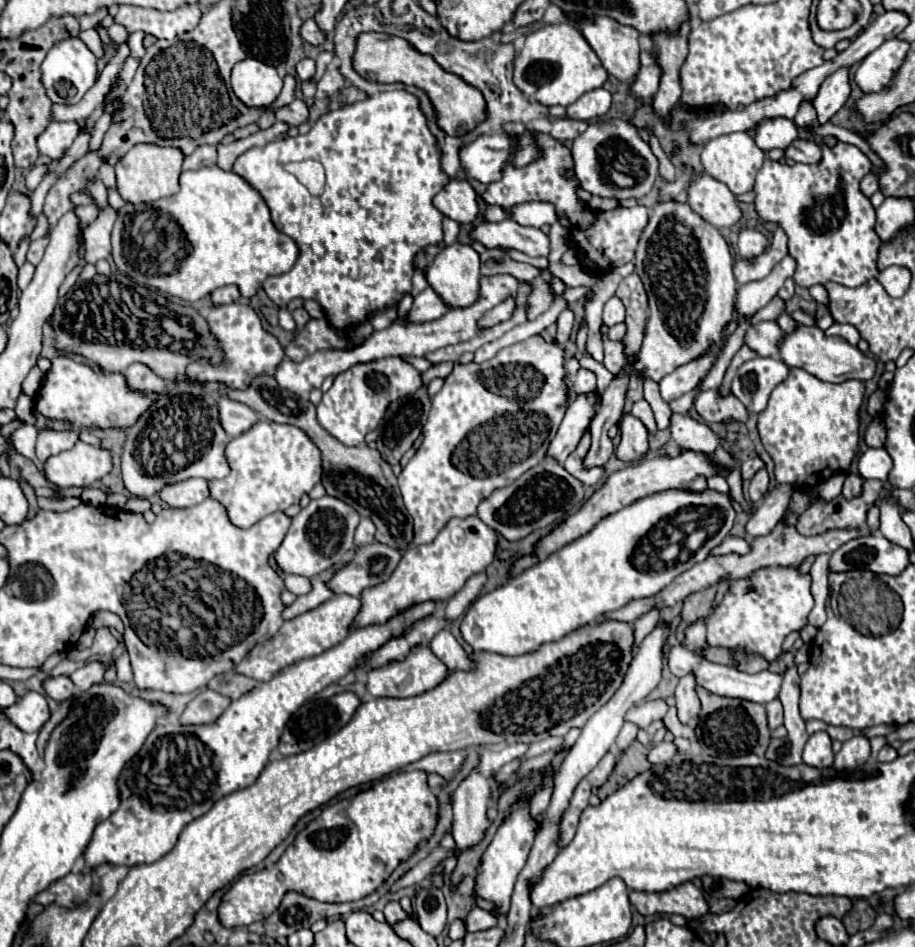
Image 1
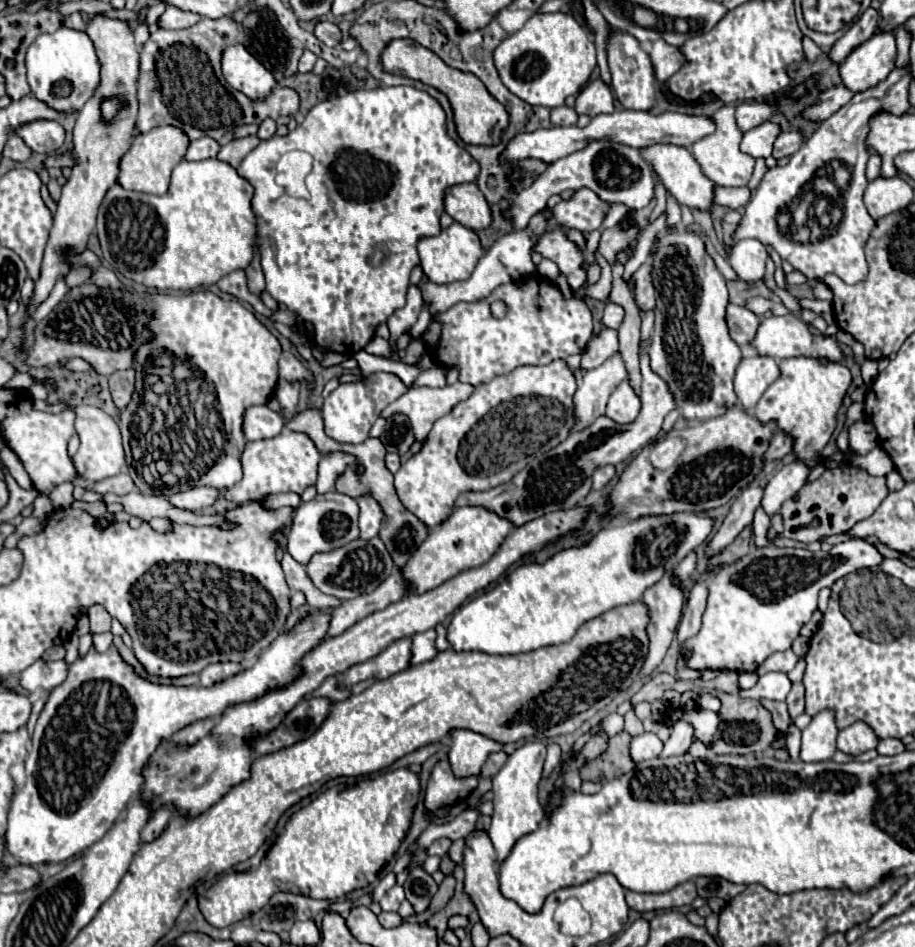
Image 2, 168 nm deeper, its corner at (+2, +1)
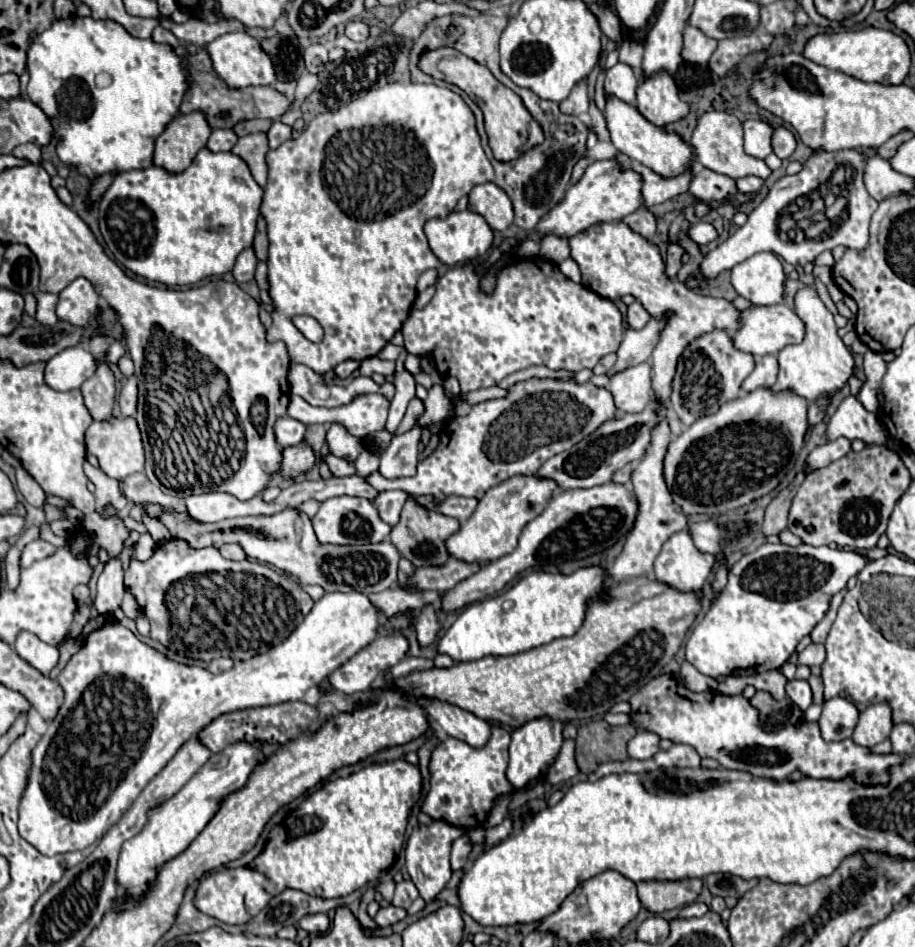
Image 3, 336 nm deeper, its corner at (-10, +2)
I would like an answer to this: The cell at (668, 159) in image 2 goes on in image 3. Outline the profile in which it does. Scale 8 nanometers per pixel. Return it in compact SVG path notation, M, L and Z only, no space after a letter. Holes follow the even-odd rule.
M606 95L606 107L604 107L604 117L606 117L606 125L610 131L610 139L616 145L616 149L624 155L628 155L630 159L640 161L642 165L650 167L652 171L656 171L662 177L672 177L672 175L680 175L684 169L688 169L692 165L692 145L684 143L676 133L666 133L664 129L648 123L634 105L628 105L620 99L612 99Z

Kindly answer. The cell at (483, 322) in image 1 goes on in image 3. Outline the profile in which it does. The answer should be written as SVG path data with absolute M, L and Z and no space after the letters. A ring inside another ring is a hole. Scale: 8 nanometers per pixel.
M516 259L496 271L496 287L492 293L480 289L480 279L492 267L476 271L476 263L450 267L436 283L436 295L422 309L412 309L402 325L404 347L420 357L428 355L442 377L456 377L464 393L498 385L506 375L532 367L546 365L548 369L580 371L592 369L604 355L616 353L622 343L622 313L620 309L588 291L582 283L568 279L556 263L544 259Z

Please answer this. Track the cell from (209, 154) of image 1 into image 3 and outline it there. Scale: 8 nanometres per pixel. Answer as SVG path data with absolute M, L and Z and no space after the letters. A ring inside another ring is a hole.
M214 129L210 139L208 139L208 149L210 151L230 151L236 145L238 137L234 129Z

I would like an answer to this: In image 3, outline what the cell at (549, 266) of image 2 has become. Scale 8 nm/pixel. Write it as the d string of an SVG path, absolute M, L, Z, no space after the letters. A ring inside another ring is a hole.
M568 257L568 259L564 259L562 263L560 263L560 271L568 277L568 279L572 279L572 281L580 281L580 271L578 271L578 263L572 259L572 257Z

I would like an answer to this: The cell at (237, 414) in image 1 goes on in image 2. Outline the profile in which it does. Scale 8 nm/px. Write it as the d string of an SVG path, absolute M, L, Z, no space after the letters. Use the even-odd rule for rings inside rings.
M252 406L244 412L244 436L246 440L272 438L284 428L284 418L272 412L268 406Z

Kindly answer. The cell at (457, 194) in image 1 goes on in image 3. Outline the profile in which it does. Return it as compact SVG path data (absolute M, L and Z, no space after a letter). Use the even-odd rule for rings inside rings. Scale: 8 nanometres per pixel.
M494 183L476 185L472 189L470 209L480 213L488 221L488 225L496 231L504 231L514 219L512 201L508 199L506 191Z

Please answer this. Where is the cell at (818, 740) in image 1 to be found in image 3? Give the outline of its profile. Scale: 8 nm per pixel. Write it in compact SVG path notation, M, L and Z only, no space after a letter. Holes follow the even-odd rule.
M836 697L822 703L822 715L818 719L818 725L826 741L848 739L856 723L858 723L858 709L850 699Z

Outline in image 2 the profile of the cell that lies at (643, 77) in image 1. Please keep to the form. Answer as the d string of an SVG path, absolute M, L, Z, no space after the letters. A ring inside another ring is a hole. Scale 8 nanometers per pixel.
M656 40L650 50L650 60L654 66L654 76L660 84L664 84L684 62L682 50L678 46L670 46L664 40Z

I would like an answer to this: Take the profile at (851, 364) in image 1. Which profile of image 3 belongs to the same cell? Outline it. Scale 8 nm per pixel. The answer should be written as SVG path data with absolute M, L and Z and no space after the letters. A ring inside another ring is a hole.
M786 305L772 307L750 307L740 311L740 327L732 333L732 343L736 349L752 355L776 355L782 347L800 343L804 339L804 323L800 317Z

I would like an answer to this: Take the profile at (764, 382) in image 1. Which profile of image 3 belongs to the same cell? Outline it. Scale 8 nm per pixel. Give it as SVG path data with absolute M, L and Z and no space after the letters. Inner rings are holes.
M762 355L756 359L754 371L744 379L742 391L754 391L758 387L772 387L778 375L778 359L774 355Z

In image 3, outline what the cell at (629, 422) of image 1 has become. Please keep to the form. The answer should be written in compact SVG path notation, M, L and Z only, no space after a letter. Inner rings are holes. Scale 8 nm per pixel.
M640 363L610 377L610 393L620 411L640 413L650 401L650 363Z

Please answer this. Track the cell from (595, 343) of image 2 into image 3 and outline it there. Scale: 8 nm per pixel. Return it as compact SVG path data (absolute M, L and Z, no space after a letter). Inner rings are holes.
M610 353L610 355L606 355L604 359L600 359L598 361L598 365L592 369L594 371L594 375L602 375L602 373L608 373L610 369L612 369L612 365L616 363L616 355L614 353Z

